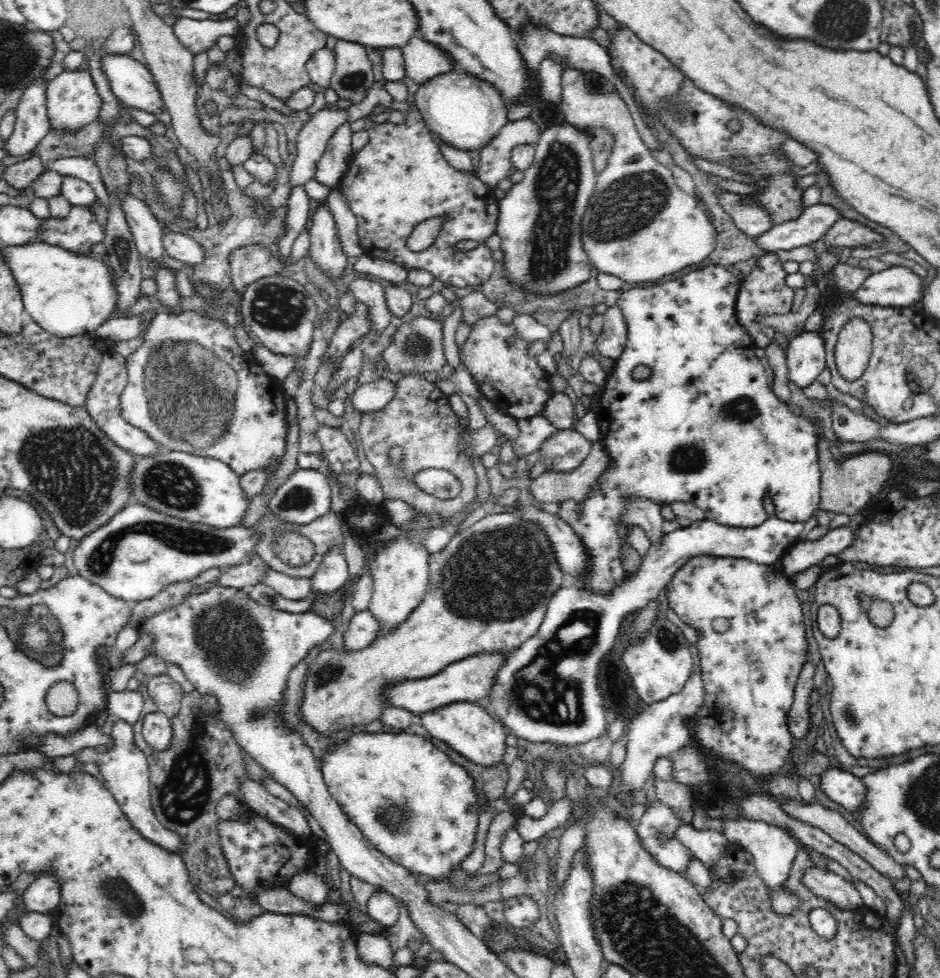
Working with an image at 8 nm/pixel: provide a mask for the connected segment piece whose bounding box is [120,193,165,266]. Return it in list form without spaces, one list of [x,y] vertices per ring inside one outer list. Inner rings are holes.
[[[124,193],[120,198],[120,205],[139,253],[149,258],[155,265],[163,266],[161,257],[165,252],[164,233],[148,206],[132,193]]]

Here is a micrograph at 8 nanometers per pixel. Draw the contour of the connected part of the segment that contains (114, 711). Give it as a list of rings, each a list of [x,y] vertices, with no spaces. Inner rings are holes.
[[[109,689],[106,691],[105,706],[108,709],[109,715],[115,720],[122,720],[124,723],[135,725],[142,719],[142,699],[141,689],[136,693],[128,692],[113,692]]]

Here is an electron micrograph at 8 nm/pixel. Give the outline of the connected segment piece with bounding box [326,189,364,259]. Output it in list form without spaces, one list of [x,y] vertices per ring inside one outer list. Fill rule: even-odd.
[[[332,189],[326,198],[326,202],[328,209],[330,209],[330,217],[334,219],[338,245],[340,245],[342,253],[346,255],[346,258],[359,259],[364,253],[360,247],[357,234],[358,221],[356,221],[356,217],[350,213],[340,191]]]

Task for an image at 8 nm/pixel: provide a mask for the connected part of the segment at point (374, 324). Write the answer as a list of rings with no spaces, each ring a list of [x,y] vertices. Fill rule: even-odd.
[[[358,279],[351,283],[350,291],[368,309],[368,333],[382,334],[394,318],[387,308],[384,290],[374,280]]]

